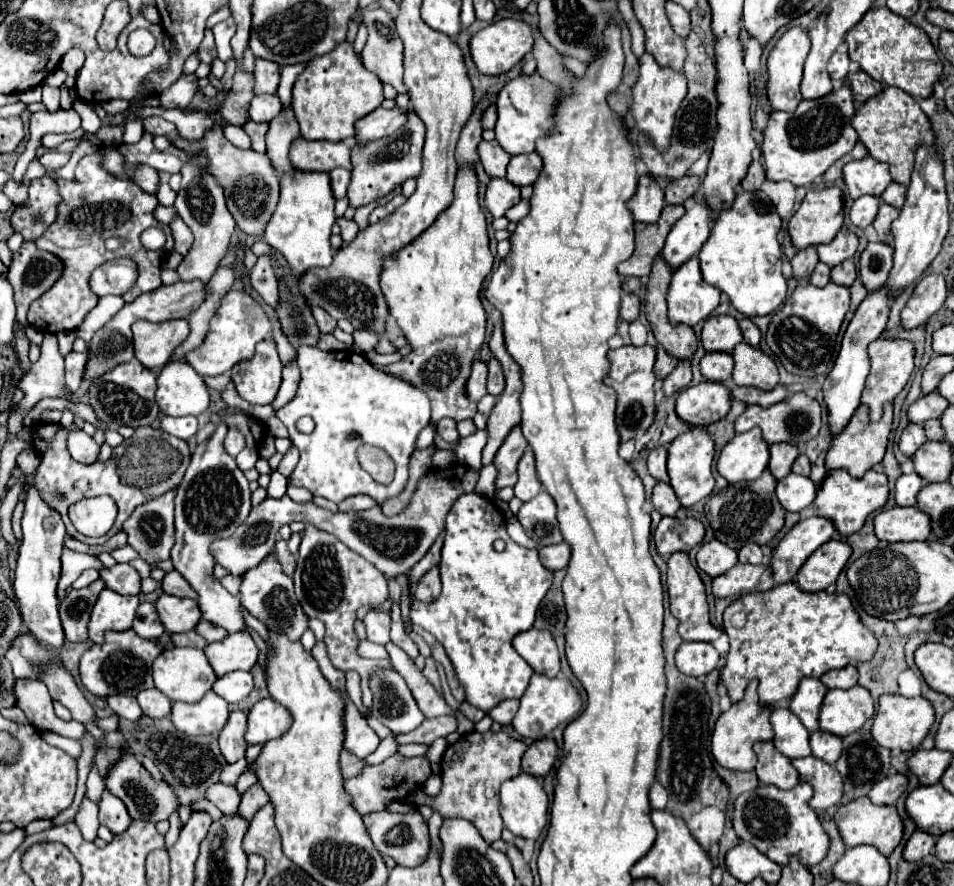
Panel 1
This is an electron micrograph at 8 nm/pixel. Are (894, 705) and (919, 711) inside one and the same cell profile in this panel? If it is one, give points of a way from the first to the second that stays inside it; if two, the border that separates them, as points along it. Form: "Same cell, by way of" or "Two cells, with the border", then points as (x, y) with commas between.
Same cell, by way of (908, 706)

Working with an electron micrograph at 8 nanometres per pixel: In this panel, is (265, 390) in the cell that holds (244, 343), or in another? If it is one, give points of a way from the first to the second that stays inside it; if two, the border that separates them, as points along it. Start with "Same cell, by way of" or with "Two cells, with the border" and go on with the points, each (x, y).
Two cells, with the border (230, 373), (236, 364), (252, 358), (255, 354), (256, 344), (266, 340), (266, 338), (273, 337)

